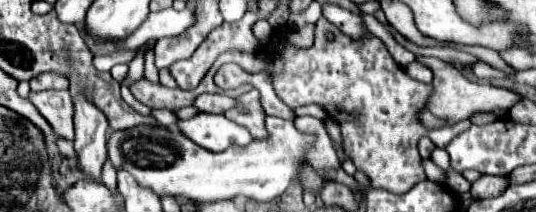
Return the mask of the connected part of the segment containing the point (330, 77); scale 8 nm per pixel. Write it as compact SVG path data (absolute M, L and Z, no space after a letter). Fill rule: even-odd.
M322 20L316 24L314 44L310 48L298 48L290 44L292 32L294 30L290 26L280 26L272 30L270 42L256 52L228 50L220 54L196 90L166 88L160 82L152 84L146 78L140 78L130 86L130 92L136 100L150 108L180 110L184 106L192 106L196 96L202 92L228 96L240 96L248 92L248 84L236 90L222 90L214 84L216 70L226 62L236 62L246 72L268 70L272 76L272 86L284 104L288 104L292 110L308 104L318 104L334 122L340 124L344 152L354 162L356 170L368 176L374 188L402 194L424 180L426 174L416 148L418 140L422 138L422 124L418 120L418 114L422 110L422 82L410 78L404 68L394 62L384 42L370 32L364 34L360 42L356 42L354 38L348 38L348 34L340 34L332 22ZM328 30L336 36L332 42L328 42L324 36Z

